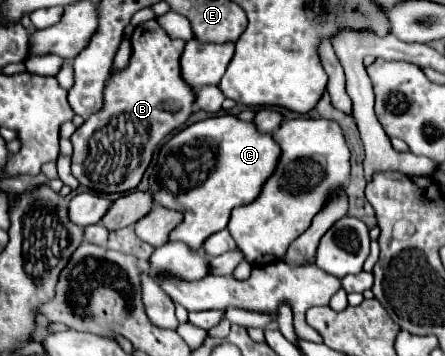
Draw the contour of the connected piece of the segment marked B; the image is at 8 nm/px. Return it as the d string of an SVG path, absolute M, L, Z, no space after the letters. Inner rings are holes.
M156 19L144 21L134 29L132 57L128 67L110 69L110 79L106 81L104 89L104 107L88 117L84 125L80 125L70 137L74 145L72 175L80 181L80 185L88 187L94 193L126 193L136 189L160 141L170 131L182 127L188 121L188 117L192 115L192 105L196 101L196 91L182 79L180 73L180 55L184 51L184 45L186 41L168 37L168 33L158 25Z

